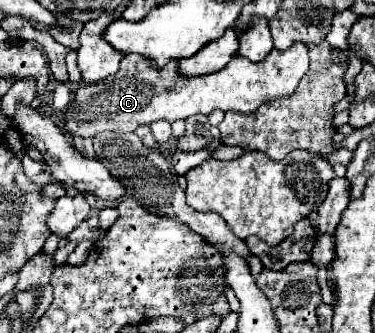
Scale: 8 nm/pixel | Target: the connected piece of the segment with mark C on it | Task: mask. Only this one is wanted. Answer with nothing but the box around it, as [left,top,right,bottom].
[64,42,308,138]

